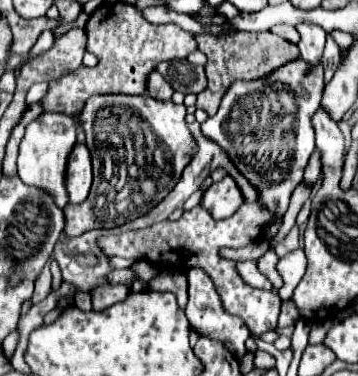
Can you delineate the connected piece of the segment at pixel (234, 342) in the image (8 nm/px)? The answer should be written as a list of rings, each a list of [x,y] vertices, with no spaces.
[[[194,267],[188,271],[188,305],[186,305],[186,317],[190,321],[192,327],[196,327],[202,335],[210,337],[210,339],[216,339],[216,341],[222,341],[222,345],[226,345],[226,349],[230,349],[238,359],[244,357],[246,353],[246,339],[250,337],[250,331],[246,329],[244,322],[238,317],[232,317],[228,315],[224,309],[222,309],[222,303],[220,303],[220,297],[210,281],[210,277]]]

